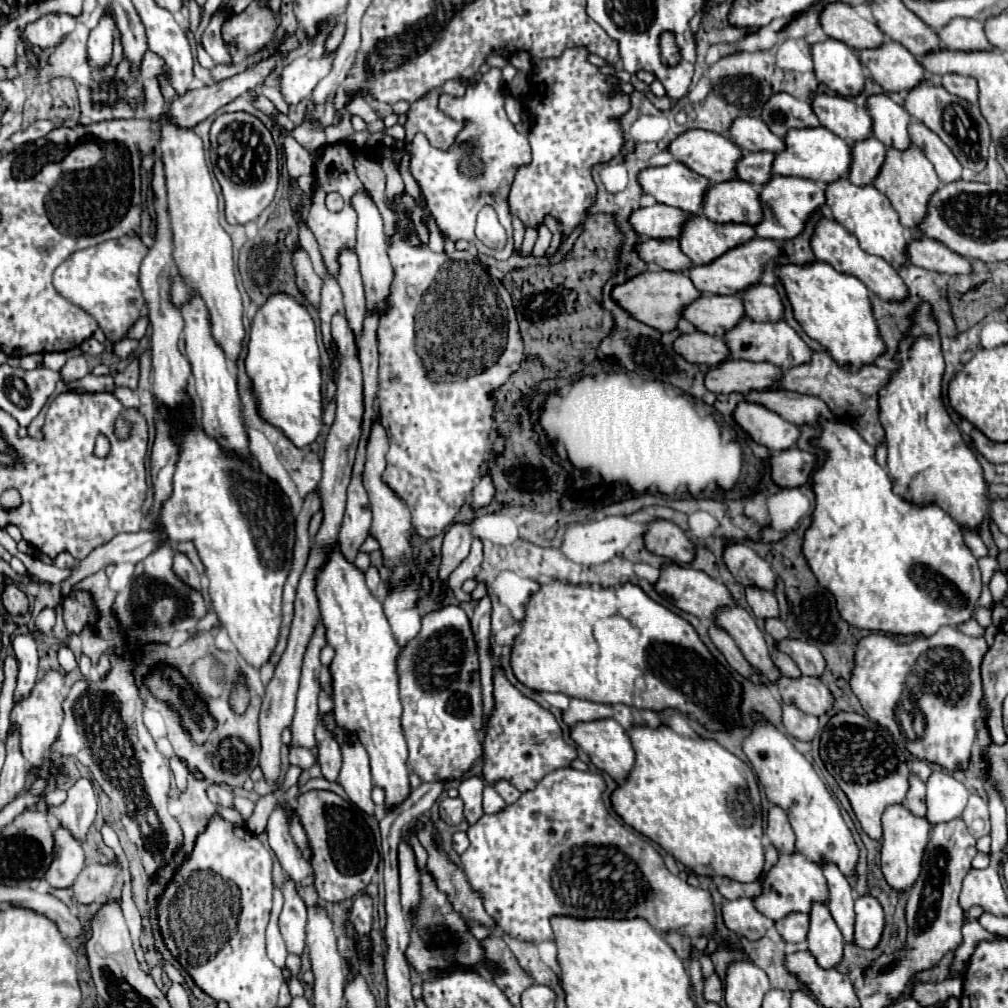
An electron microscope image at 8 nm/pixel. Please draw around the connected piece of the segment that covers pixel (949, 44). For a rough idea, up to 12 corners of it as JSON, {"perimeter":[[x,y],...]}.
{"perimeter":[[955,18],[939,30],[947,50],[993,50],[983,22]]}

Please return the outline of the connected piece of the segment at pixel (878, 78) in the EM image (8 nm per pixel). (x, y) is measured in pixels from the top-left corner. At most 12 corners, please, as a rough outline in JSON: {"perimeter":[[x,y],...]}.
{"perimeter":[[897,42],[861,50],[861,62],[885,92],[909,92],[931,80]]}

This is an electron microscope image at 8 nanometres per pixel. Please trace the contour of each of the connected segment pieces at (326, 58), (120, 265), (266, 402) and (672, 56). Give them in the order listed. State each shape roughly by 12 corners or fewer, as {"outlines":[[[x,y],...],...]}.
{"outlines":[[[323,38],[281,70],[279,90],[297,104],[329,74],[335,52]],[[139,234],[77,250],[63,298],[119,342],[145,304]],[[271,294],[245,368],[261,416],[295,446],[323,424],[307,306]],[[673,32],[659,38],[661,62],[675,66],[681,60]]]}

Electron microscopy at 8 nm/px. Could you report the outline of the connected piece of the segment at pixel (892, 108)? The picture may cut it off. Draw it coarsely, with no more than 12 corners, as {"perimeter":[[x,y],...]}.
{"perimeter":[[885,94],[867,102],[873,136],[907,150],[911,116]]}

